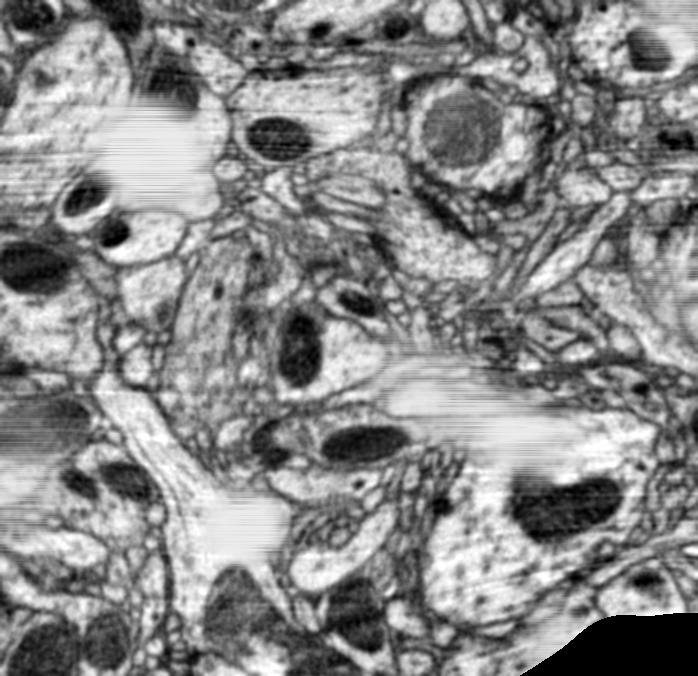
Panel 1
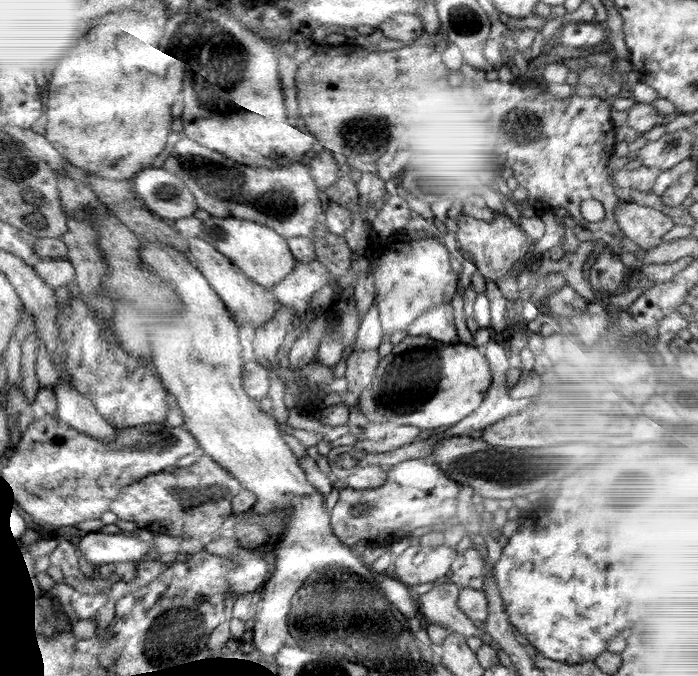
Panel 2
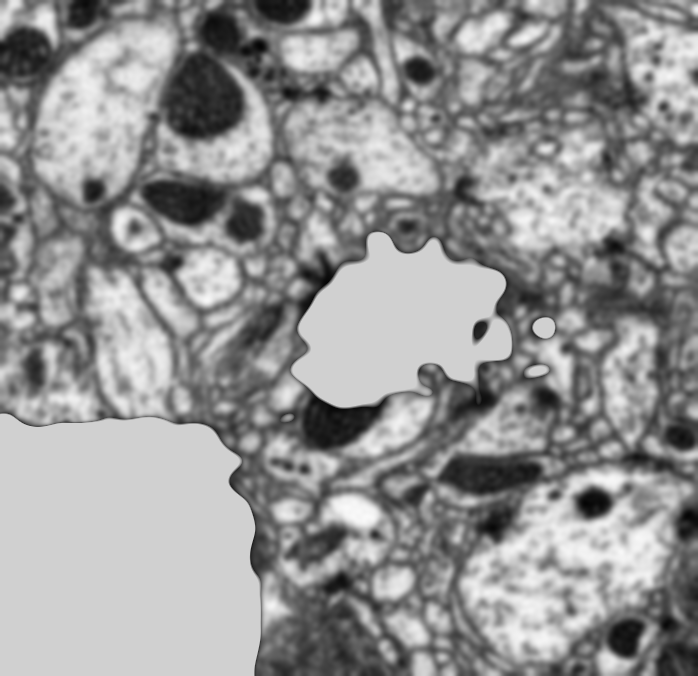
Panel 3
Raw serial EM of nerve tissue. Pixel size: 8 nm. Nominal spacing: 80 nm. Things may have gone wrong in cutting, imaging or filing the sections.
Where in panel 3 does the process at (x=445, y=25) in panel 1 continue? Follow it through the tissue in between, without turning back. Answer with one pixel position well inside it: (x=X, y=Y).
(x=480, y=35)

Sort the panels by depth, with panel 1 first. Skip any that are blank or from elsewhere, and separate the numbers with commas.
1, 2, 3

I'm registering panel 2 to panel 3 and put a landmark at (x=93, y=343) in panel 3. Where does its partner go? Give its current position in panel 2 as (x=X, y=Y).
(x=140, y=306)

